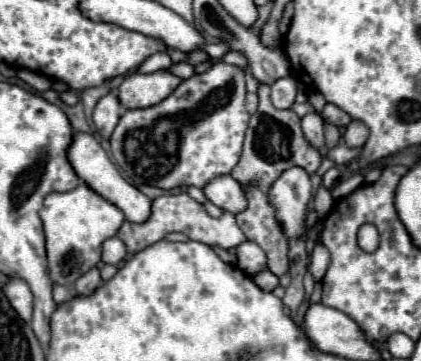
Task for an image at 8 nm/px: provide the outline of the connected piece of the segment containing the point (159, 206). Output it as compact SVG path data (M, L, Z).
M181 192L181 194L173 194L173 196L159 196L153 200L153 212L151 212L151 218L145 222L145 224L133 224L133 222L125 222L121 226L121 230L117 232L117 238L121 238L127 246L127 252L135 254L135 252L141 252L145 250L147 246L163 240L169 232L183 232L185 236L189 236L191 240L197 240L197 242L203 242L203 244L209 244L209 246L221 246L225 250L233 250L237 248L239 244L243 244L247 238L245 234L241 232L241 228L237 226L235 222L235 216L223 216L223 218L211 218L203 204L195 202L193 198L189 198L187 192Z

